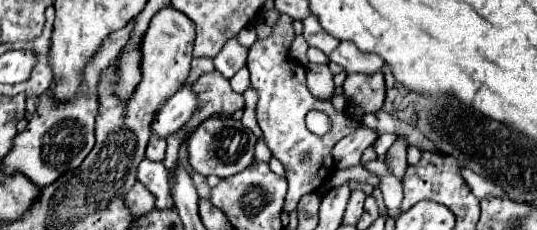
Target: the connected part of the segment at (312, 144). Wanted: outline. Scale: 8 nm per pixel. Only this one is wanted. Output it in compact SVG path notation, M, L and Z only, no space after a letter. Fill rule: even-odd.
M281 16L279 24L273 28L273 34L265 40L257 40L249 48L249 60L247 60L247 68L251 72L251 86L259 92L257 124L263 130L263 138L269 150L277 160L281 160L287 172L289 188L287 188L285 206L283 206L285 212L293 212L303 194L315 192L317 188L323 186L333 166L331 146L335 146L335 142L339 142L343 136L353 134L361 126L361 122L357 122L355 116L351 116L349 120L345 112L337 112L331 100L315 98L305 84L305 68L283 54L295 36L291 22L293 22L291 18ZM309 110L325 110L333 120L331 132L327 132L325 136L315 136L313 132L309 132L305 126L305 114Z

